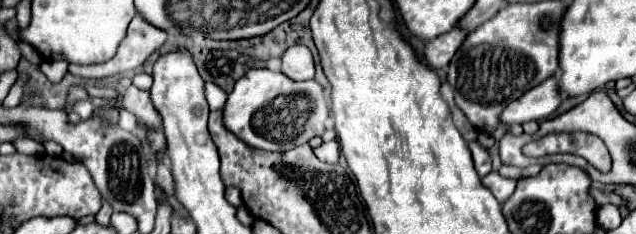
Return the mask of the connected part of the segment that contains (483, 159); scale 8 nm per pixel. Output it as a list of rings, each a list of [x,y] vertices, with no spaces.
[[[469,143],[469,149],[473,153],[473,161],[475,161],[475,171],[479,177],[485,177],[487,173],[491,173],[491,159],[489,159],[489,153],[477,143]]]

